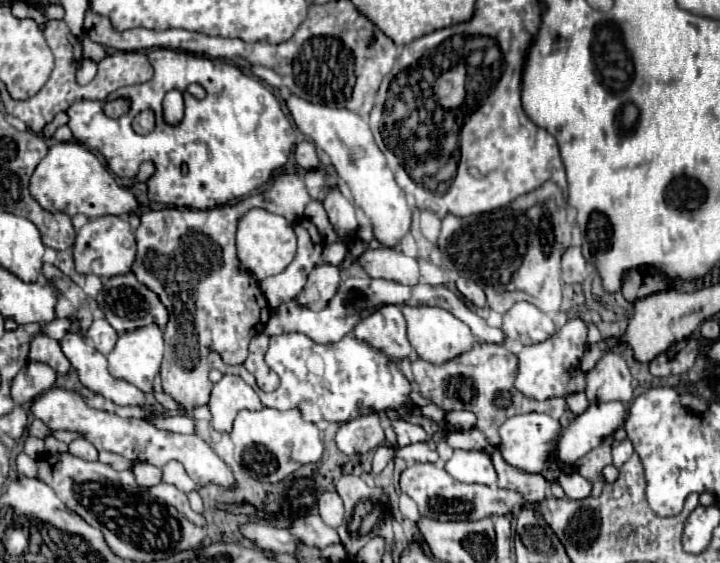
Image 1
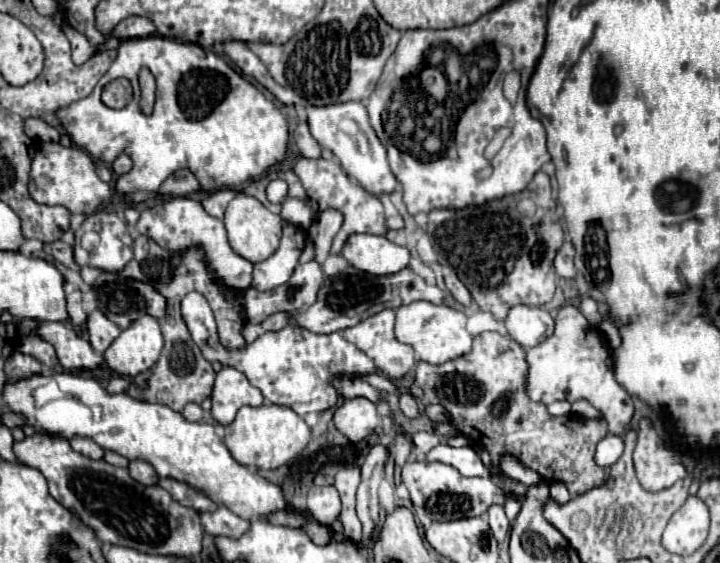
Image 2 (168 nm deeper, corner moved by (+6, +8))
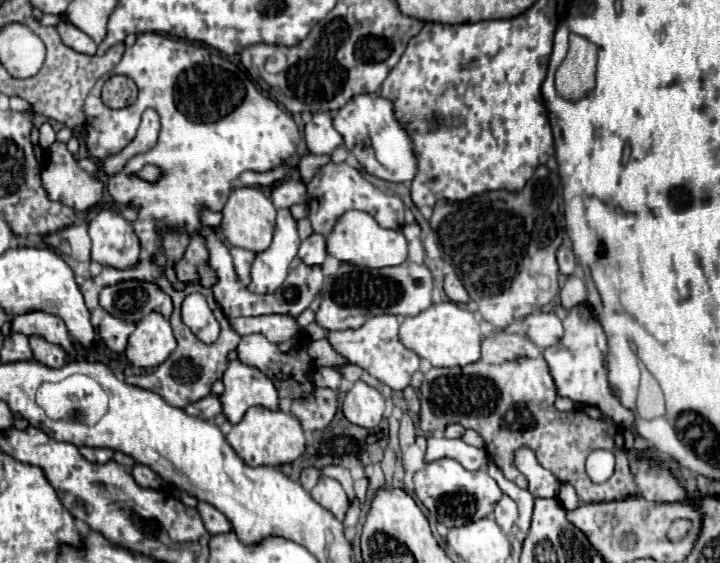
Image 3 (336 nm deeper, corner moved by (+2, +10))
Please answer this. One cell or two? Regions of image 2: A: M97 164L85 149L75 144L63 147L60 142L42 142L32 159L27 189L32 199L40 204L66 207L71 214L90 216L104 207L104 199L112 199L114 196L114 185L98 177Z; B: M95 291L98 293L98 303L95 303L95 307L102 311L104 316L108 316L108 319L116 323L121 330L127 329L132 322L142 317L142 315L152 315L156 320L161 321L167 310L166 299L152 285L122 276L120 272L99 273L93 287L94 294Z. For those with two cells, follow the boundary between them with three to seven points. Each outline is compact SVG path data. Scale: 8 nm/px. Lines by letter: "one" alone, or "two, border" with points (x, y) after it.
A: one
B: one

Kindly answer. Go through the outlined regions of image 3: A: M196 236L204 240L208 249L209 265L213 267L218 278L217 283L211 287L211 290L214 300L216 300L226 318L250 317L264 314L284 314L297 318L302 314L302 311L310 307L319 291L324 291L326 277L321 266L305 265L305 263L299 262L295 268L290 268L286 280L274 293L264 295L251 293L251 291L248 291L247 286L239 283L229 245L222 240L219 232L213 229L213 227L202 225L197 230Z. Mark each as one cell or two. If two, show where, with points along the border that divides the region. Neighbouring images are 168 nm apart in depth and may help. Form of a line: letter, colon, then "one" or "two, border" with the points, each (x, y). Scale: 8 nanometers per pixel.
A: one

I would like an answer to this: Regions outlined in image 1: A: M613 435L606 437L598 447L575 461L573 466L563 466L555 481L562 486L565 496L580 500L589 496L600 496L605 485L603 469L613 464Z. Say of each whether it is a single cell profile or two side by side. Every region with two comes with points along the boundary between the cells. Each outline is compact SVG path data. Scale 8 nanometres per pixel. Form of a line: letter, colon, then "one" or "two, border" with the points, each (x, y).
A: two, border (571, 467), (588, 481), (591, 495)

